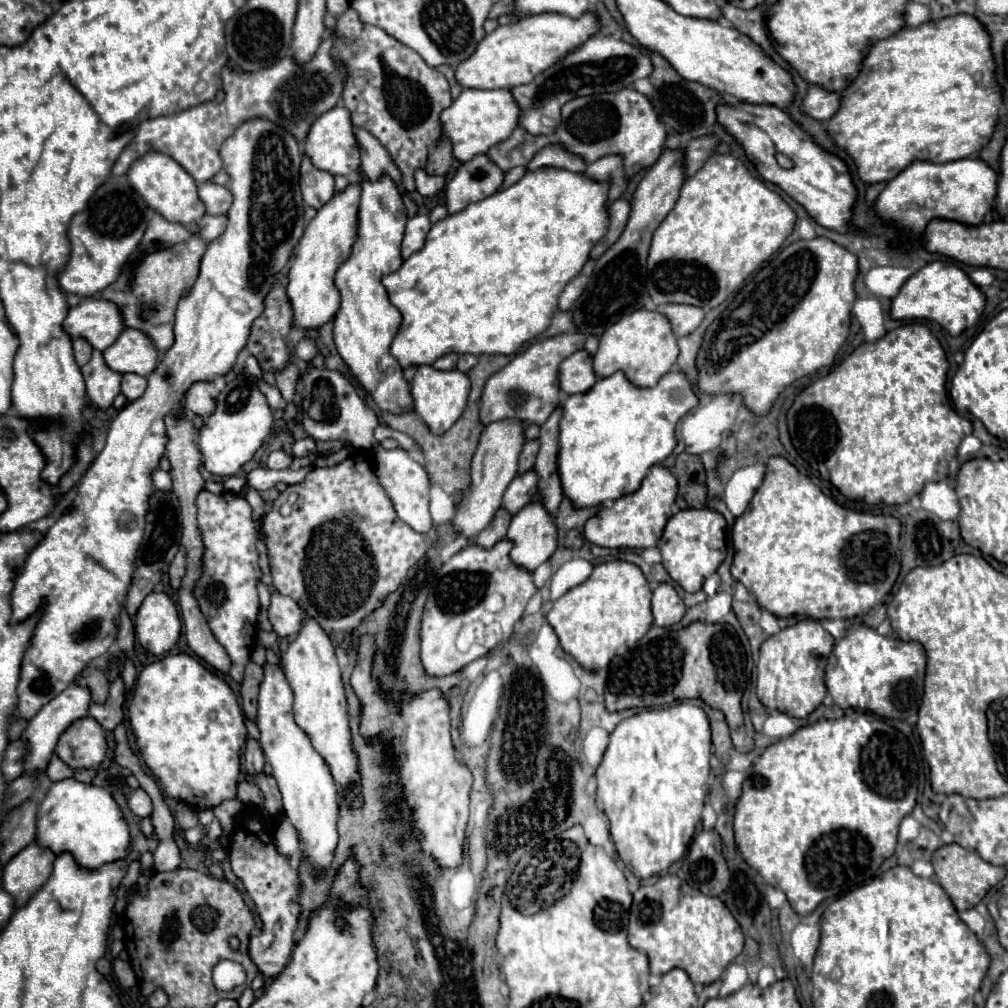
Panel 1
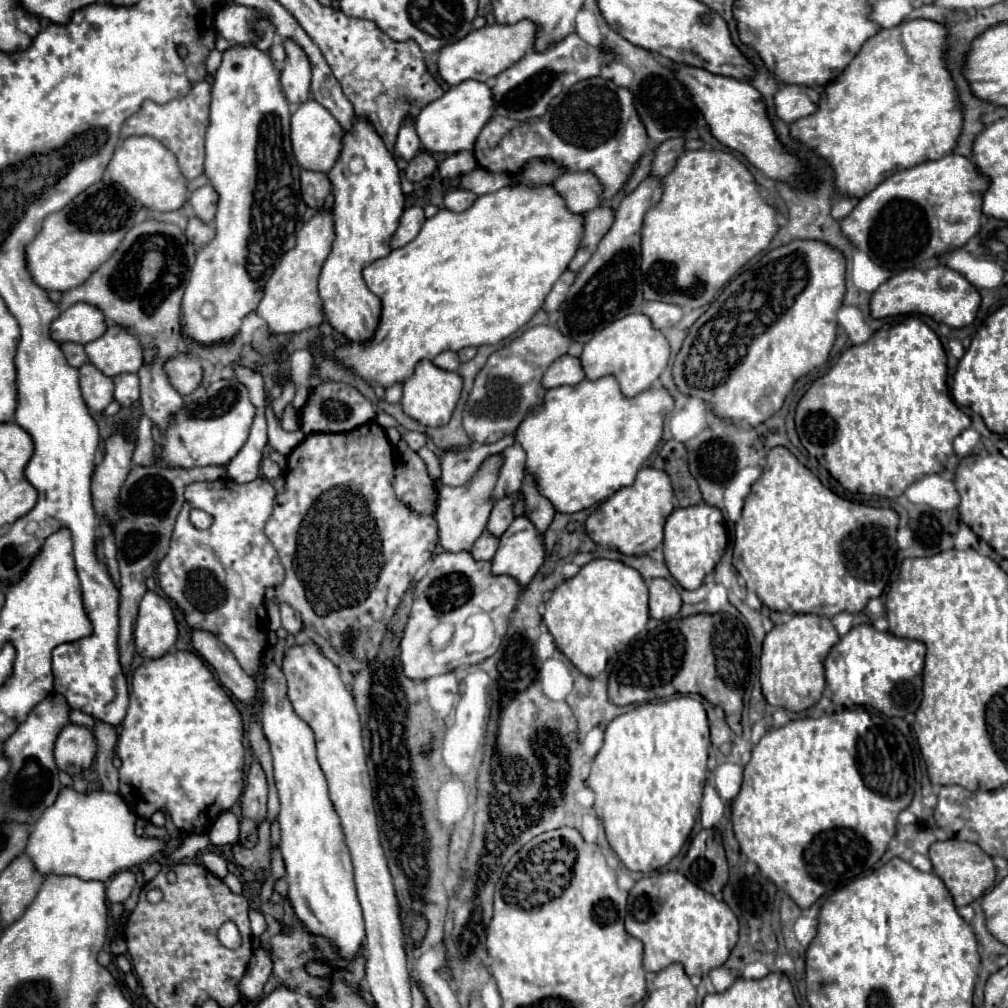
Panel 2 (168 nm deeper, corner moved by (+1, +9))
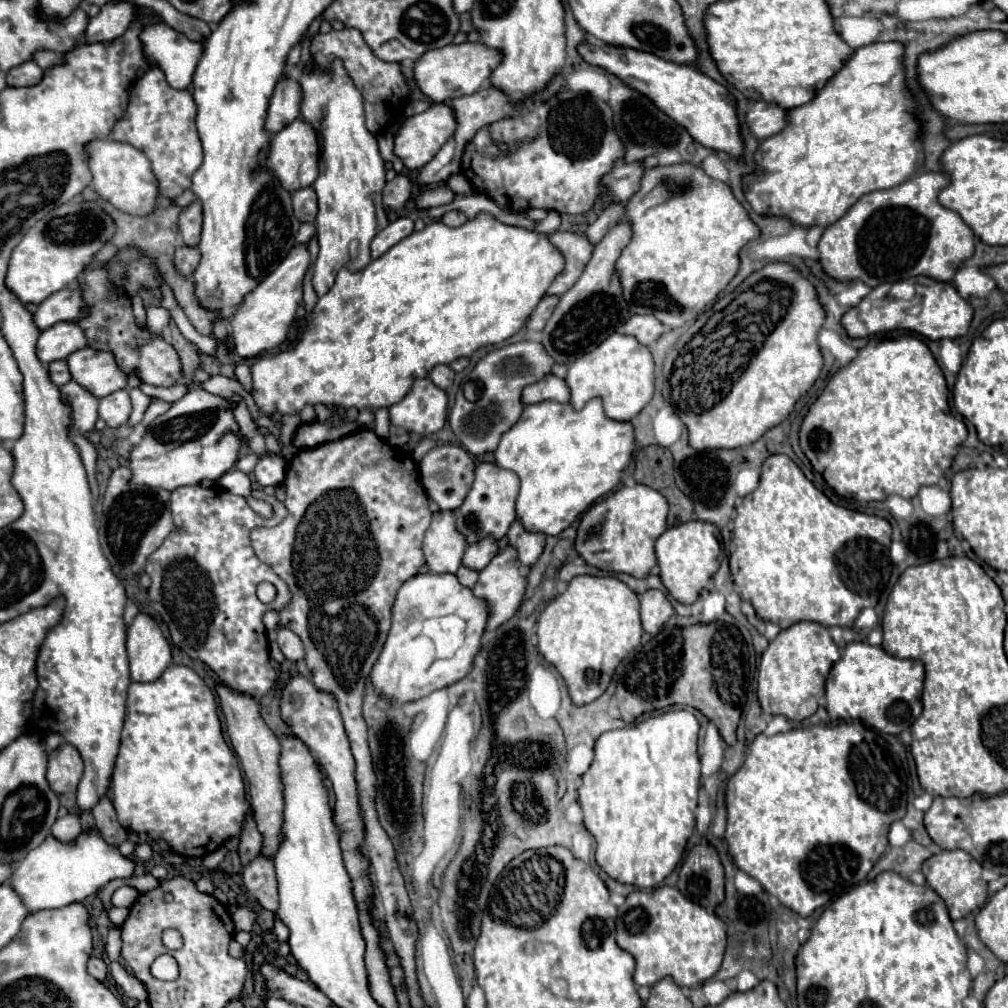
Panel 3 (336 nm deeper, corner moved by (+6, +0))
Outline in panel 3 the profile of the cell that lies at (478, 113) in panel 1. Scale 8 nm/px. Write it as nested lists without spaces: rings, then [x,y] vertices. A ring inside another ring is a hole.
[[[444,102],[432,104],[426,112],[406,118],[400,130],[394,132],[394,154],[404,162],[408,170],[418,170],[436,156],[436,152],[450,138],[450,134],[454,134],[454,126],[456,122],[454,122],[454,112],[450,110],[450,106],[446,106]]]

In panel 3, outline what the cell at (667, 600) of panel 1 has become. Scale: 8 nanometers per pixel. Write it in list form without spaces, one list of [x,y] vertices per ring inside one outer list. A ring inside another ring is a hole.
[[[648,590],[640,596],[640,618],[642,628],[648,634],[658,634],[664,622],[674,614],[672,604],[660,590]]]

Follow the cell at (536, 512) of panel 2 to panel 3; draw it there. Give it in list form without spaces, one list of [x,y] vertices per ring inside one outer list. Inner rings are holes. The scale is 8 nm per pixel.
[[[514,522],[508,530],[508,546],[516,548],[520,566],[524,568],[530,568],[538,562],[544,550],[544,540],[546,540],[544,534],[530,534],[522,528],[520,522]]]

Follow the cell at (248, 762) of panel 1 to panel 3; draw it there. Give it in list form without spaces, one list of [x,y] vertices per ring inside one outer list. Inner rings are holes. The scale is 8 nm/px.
[[[252,816],[246,818],[244,822],[244,830],[240,834],[240,846],[238,846],[238,854],[240,854],[240,862],[246,866],[248,862],[252,862],[262,848],[262,836],[256,828],[256,822]]]

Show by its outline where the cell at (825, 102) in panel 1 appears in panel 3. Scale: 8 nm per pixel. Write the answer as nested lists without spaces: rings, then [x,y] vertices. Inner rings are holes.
[[[762,100],[754,102],[746,114],[746,126],[758,140],[770,138],[770,134],[778,134],[786,126],[786,110]]]

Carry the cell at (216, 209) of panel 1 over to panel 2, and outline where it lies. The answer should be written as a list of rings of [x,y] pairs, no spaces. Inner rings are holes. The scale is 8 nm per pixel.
[[[203,185],[203,187],[195,189],[189,197],[189,205],[191,205],[193,213],[203,223],[213,223],[213,219],[215,219],[215,201],[219,201],[219,197],[215,197],[215,189],[211,189],[211,185]]]

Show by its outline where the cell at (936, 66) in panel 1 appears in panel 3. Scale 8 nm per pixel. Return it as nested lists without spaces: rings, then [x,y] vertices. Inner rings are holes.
[[[874,42],[856,48],[838,74],[816,92],[814,100],[788,110],[786,128],[780,134],[760,142],[754,154],[754,172],[742,176],[746,200],[756,214],[786,218],[794,226],[826,228],[834,224],[860,196],[874,190],[894,188],[910,174],[922,170],[924,152],[920,142],[920,122],[914,116],[914,108],[904,82],[902,44]]]

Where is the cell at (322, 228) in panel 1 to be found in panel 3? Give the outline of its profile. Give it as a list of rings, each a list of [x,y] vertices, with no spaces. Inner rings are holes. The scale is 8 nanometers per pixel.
[[[296,244],[290,254],[284,258],[284,262],[266,276],[246,298],[242,304],[238,304],[234,316],[228,320],[230,324],[230,344],[232,350],[242,358],[254,358],[266,350],[272,350],[280,346],[286,340],[288,328],[296,316],[296,308],[302,302],[302,278],[310,264],[308,248],[302,244]]]

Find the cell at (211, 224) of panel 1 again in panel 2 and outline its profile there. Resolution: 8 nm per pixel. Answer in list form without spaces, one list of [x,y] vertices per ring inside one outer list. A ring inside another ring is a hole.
[[[191,217],[185,235],[197,247],[203,247],[207,241],[211,241],[215,237],[215,227],[213,225],[203,225],[203,221],[199,221],[197,217]]]

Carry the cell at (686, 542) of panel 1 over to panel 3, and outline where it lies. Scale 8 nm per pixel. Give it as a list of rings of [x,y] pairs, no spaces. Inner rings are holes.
[[[690,520],[680,526],[668,528],[656,540],[656,558],[660,566],[660,578],[668,594],[680,604],[696,602],[700,590],[704,590],[710,584],[710,578],[718,570],[718,562],[716,562],[718,554],[720,554],[720,542],[718,542],[718,530],[714,524]]]

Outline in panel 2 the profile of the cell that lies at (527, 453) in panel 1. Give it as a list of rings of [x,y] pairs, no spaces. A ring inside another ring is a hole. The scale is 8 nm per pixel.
[[[519,443],[503,449],[505,463],[499,471],[499,479],[495,485],[495,499],[501,499],[503,495],[511,495],[517,499],[517,491],[521,487],[521,481],[525,477],[525,453]]]

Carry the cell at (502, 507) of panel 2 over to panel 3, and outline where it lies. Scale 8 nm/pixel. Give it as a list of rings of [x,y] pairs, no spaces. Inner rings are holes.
[[[484,538],[484,540],[480,540],[478,544],[466,548],[464,558],[462,558],[462,566],[480,572],[480,570],[484,570],[484,568],[488,566],[488,562],[496,556],[496,552],[498,552],[496,540]]]

